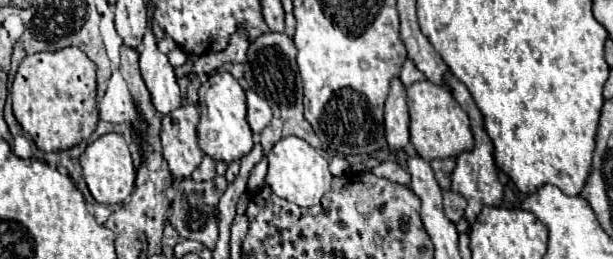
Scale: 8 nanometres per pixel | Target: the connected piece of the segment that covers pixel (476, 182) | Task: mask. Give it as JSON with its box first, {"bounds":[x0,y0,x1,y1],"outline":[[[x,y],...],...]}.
{"bounds":[445,72,503,228],"outline":[[[451,72],[445,74],[445,84],[451,88],[451,94],[457,100],[457,104],[461,106],[461,110],[465,110],[465,114],[469,116],[471,132],[473,132],[473,138],[475,138],[475,148],[471,152],[463,152],[461,156],[457,156],[457,166],[455,166],[453,174],[451,174],[451,190],[461,194],[467,200],[465,220],[467,220],[467,224],[471,228],[483,206],[499,206],[501,204],[501,200],[503,200],[503,184],[497,178],[497,166],[495,166],[495,160],[493,160],[493,142],[491,142],[491,138],[487,136],[487,132],[483,128],[483,116],[481,116],[479,108],[475,106],[475,100],[473,100],[471,92]]]}

